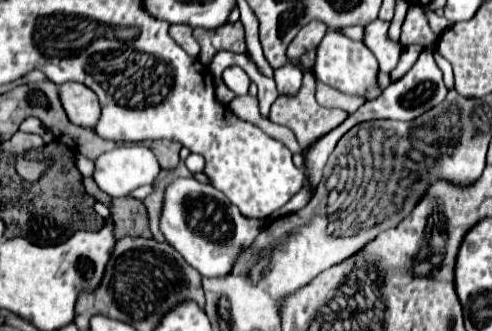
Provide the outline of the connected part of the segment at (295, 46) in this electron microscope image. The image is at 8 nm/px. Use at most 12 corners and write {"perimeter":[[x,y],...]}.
{"perimeter":[[309,22],[289,44],[289,56],[301,58],[327,34],[323,22]]}

